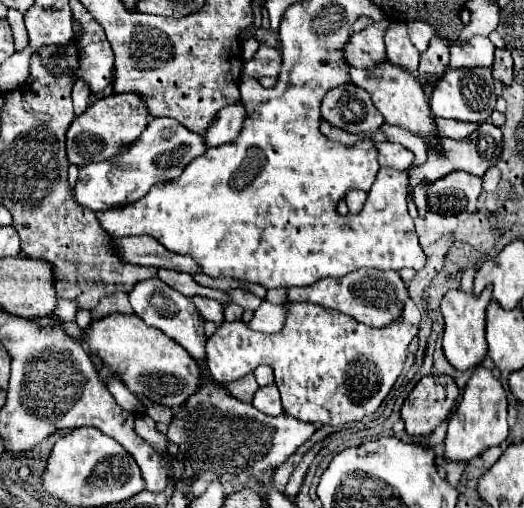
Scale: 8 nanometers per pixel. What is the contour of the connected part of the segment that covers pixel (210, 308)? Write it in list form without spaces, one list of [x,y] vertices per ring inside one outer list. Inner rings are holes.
[[[195,296],[193,302],[195,302],[195,306],[199,308],[199,312],[201,312],[201,316],[205,320],[215,322],[217,326],[221,326],[225,322],[225,318],[223,318],[223,304],[219,304],[217,300],[207,300],[207,298]]]

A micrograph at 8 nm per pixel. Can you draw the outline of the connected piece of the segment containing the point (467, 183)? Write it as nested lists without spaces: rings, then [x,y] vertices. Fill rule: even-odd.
[[[451,172],[443,180],[427,186],[427,204],[443,216],[471,214],[475,212],[477,198],[481,194],[481,178],[467,172]]]

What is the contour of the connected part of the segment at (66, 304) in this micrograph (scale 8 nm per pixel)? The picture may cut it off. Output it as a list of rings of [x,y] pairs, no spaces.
[[[57,300],[57,306],[55,310],[51,312],[51,316],[57,320],[57,322],[71,321],[75,319],[78,311],[77,304],[71,300]]]

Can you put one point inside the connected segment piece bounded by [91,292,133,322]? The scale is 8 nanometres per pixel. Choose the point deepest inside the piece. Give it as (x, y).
(119, 302)

